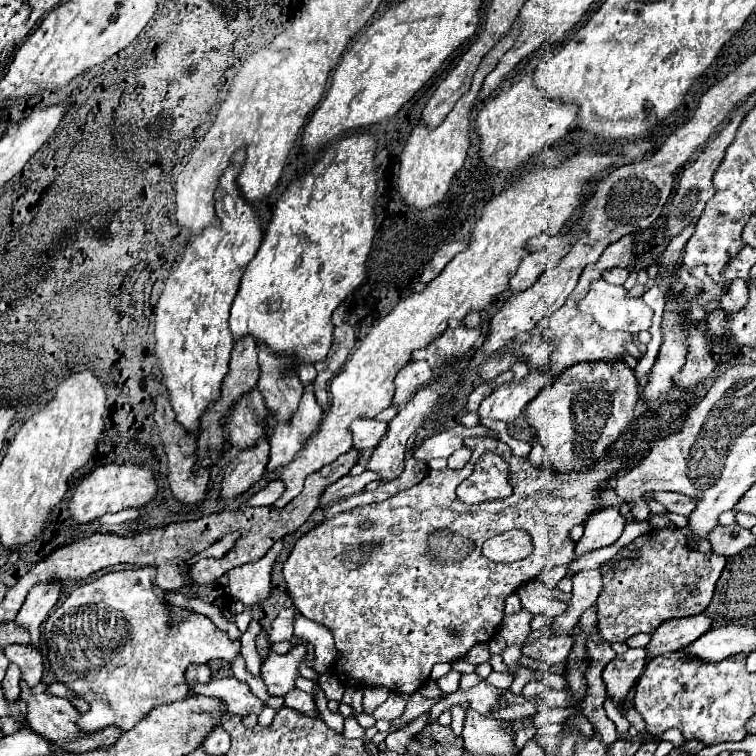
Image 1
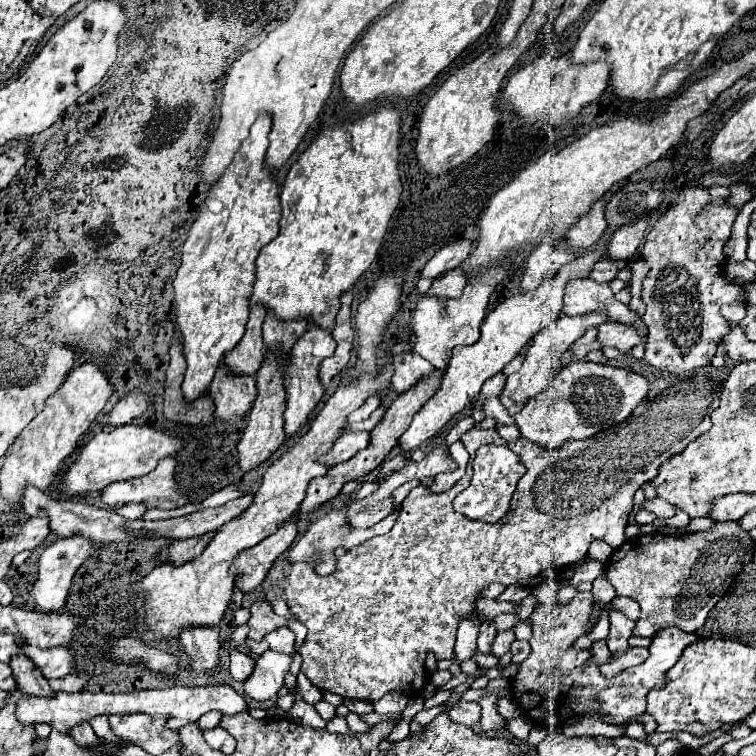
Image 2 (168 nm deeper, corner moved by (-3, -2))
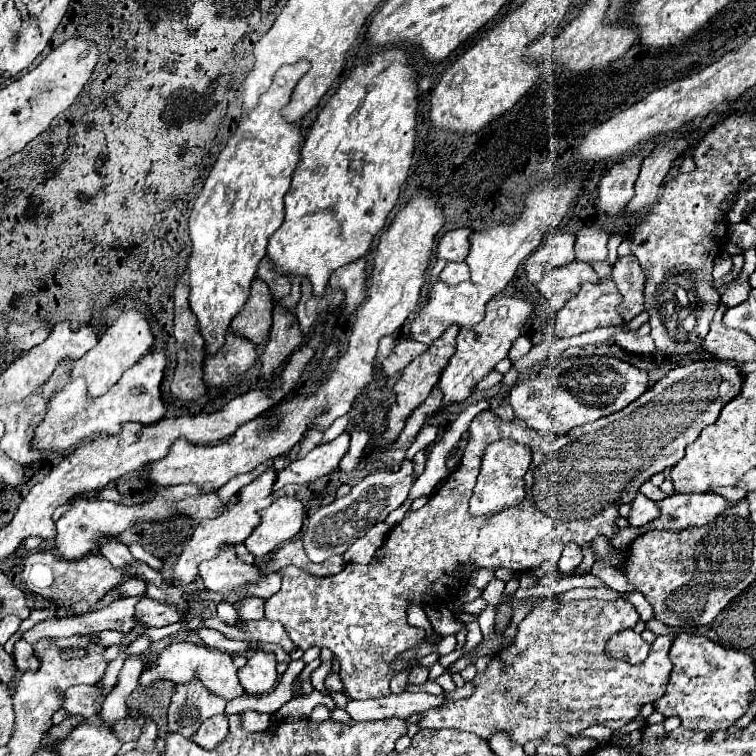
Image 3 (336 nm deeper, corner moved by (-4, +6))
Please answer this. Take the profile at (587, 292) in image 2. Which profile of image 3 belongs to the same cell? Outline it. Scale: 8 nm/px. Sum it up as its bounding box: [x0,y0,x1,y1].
[537,261,601,311]

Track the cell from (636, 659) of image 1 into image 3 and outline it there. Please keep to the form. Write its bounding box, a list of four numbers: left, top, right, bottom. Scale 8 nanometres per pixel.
[605,629,649,663]

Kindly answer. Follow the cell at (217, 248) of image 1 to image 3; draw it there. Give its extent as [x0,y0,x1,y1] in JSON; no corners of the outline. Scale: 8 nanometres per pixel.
[187,61,309,355]

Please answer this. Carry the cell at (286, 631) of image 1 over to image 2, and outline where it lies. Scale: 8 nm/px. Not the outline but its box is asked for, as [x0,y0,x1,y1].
[266,627,294,655]

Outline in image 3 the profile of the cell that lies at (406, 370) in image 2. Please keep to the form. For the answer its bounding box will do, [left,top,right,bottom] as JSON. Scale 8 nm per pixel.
[383,339,427,377]

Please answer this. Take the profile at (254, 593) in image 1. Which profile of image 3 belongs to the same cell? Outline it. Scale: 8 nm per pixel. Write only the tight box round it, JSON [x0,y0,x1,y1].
[245,497,303,557]

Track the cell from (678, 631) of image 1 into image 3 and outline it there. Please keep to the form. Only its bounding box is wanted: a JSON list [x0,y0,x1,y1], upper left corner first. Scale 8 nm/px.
[417,599,675,745]

